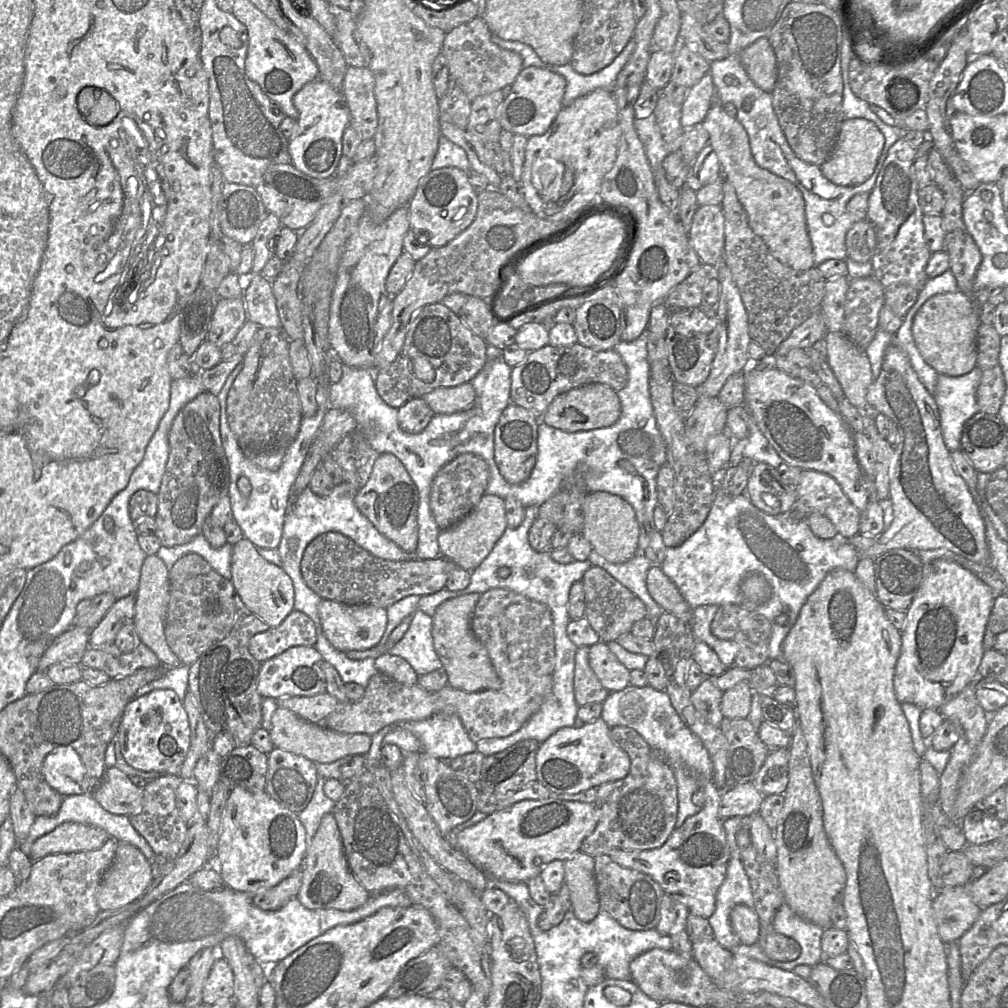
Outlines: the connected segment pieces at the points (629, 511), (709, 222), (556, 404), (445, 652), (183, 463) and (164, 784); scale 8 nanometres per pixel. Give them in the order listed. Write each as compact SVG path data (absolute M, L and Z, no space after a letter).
M590 492L584 496L582 503L584 527L582 535L590 542L593 550L611 563L624 563L636 553L639 540L639 523L633 507L620 496L607 492Z
M721 205L699 206L693 216L688 237L702 264L719 264L725 245Z
M591 383L558 395L540 419L545 424L566 431L589 431L614 425L621 415L617 392L601 383Z
M469 593L441 603L432 616L434 649L448 677L448 685L465 692L499 690L501 680L486 647L471 630L471 619L481 594Z
M203 391L188 402L176 415L169 431L169 457L162 477L158 495L158 509L155 516L155 535L162 546L173 547L190 542L202 533L205 519L213 507L225 495L230 485L229 464L223 447L220 432L220 403L218 397Z
M164 774L153 780L147 780L142 788L141 810L129 816L132 826L147 841L153 852L166 860L177 856L188 829L188 824L180 817L176 807L176 789L181 781L177 774Z

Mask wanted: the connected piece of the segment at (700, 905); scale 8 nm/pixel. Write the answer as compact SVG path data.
M695 772L695 782L702 791L705 803L700 812L689 817L681 827L675 828L667 841L659 848L643 851L612 849L608 856L618 865L642 872L655 880L662 890L673 899L684 904L690 913L709 918L716 909L716 894L723 883L730 850L719 818L721 795L733 786L718 789L712 780Z

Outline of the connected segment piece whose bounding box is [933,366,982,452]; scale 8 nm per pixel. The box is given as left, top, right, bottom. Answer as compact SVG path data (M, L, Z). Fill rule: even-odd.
M975 366L961 376L938 375L933 397L939 413L943 441L949 451L961 449L961 436L965 422L979 410L976 392L982 377Z

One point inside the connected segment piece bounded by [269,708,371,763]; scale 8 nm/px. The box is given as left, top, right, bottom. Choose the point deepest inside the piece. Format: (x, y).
(289, 732)

